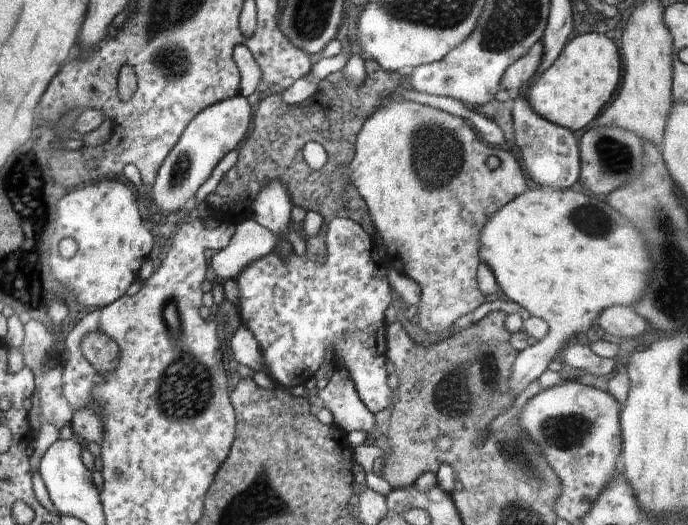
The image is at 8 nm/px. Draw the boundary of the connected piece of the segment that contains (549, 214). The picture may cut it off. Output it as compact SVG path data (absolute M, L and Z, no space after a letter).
M545 187L534 188L534 190L526 189L524 194L520 194L518 198L514 198L512 202L504 204L496 214L492 214L482 232L480 232L480 262L484 262L486 266L490 266L490 270L494 272L496 282L499 284L499 288L506 294L508 300L515 302L525 308L530 315L537 316L546 320L548 324L548 332L544 338L540 339L538 343L521 350L516 355L516 360L512 364L512 374L510 374L510 382L508 382L508 388L518 395L530 382L538 380L538 377L548 369L548 364L553 361L554 356L564 350L566 345L574 340L576 334L582 334L582 332L588 332L604 310L608 310L610 306L627 306L628 308L634 308L638 304L638 298L646 286L646 276L648 276L648 270L650 270L650 258L646 254L646 248L644 248L644 238L640 236L640 230L636 230L636 226L628 220L625 216L622 216L620 212L616 212L606 200L600 199L599 197L586 196L580 192L574 192L574 190L552 190L548 191Z

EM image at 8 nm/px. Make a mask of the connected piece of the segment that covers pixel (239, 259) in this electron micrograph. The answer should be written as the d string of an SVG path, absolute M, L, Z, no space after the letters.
M247 219L236 225L230 244L220 247L210 260L210 266L220 278L235 280L250 264L256 264L260 258L276 249L282 236L270 232L253 219Z

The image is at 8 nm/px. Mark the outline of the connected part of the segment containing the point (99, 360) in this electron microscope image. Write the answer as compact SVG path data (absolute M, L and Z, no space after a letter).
M101 332L86 334L80 342L80 350L100 374L110 374L120 362L119 346L113 338Z

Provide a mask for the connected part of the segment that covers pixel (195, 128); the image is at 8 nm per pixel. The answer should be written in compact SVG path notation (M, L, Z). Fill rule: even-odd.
M241 94L217 102L201 110L182 132L176 146L160 166L150 195L154 211L160 212L162 219L170 213L179 212L184 204L194 197L202 184L212 176L216 164L232 150L237 150L250 132L255 107Z

